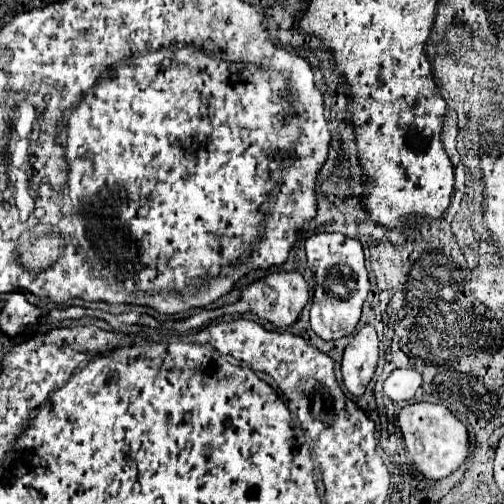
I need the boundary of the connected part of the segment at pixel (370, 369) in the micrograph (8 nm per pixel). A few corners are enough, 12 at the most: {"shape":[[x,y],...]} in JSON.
{"shape":[[365,324],[343,352],[341,374],[363,396],[379,360],[379,338]]}

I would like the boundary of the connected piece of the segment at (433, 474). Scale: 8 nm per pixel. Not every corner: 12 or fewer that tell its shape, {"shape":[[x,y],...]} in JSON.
{"shape":[[409,404],[397,422],[417,470],[447,478],[469,452],[445,406]]}

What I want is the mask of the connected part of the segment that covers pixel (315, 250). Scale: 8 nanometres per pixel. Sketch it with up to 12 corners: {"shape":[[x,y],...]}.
{"shape":[[305,242],[315,276],[311,328],[323,340],[355,332],[369,292],[361,242]]}

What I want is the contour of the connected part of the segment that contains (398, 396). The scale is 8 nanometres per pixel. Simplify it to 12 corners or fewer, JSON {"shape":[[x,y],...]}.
{"shape":[[393,370],[385,396],[407,402],[423,378],[417,370]]}

